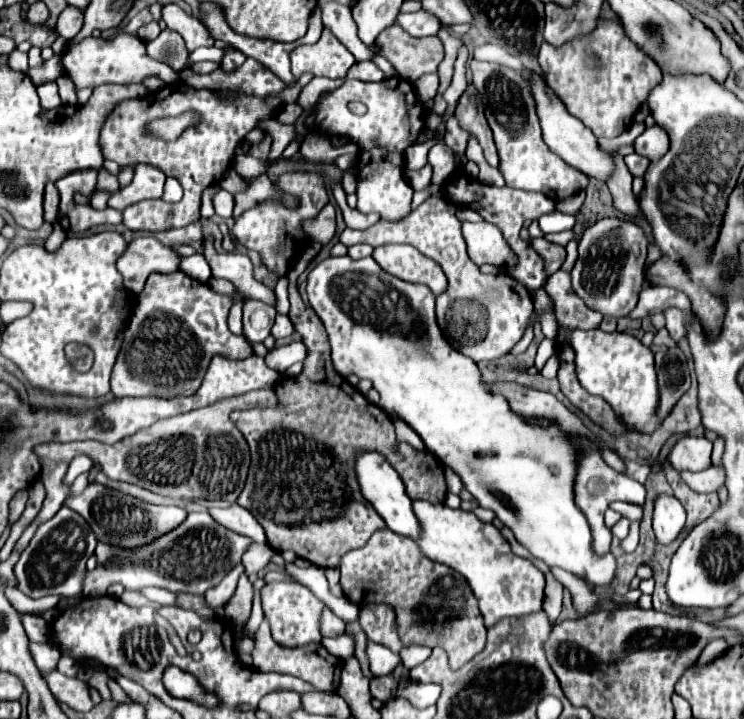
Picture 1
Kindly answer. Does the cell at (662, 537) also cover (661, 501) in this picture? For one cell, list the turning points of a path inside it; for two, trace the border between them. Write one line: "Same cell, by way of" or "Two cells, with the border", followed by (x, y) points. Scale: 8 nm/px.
Same cell, by way of (666, 535)

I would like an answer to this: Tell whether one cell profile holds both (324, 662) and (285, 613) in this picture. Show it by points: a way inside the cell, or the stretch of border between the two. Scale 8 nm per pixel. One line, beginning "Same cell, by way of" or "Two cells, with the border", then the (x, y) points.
Two cells, with the border (265, 617), (269, 620), (274, 640), (282, 646), (295, 648), (306, 644), (320, 643)

